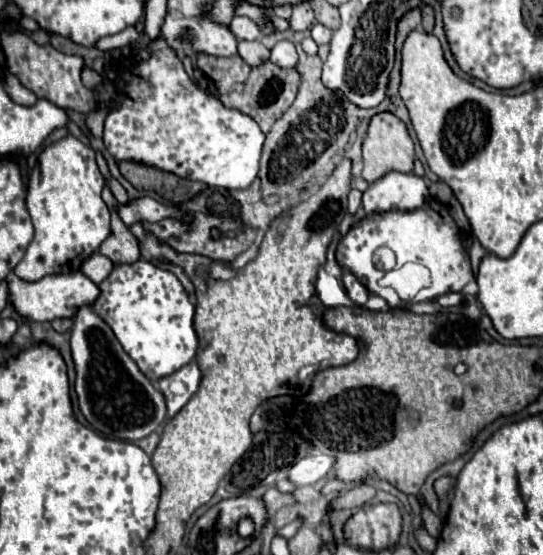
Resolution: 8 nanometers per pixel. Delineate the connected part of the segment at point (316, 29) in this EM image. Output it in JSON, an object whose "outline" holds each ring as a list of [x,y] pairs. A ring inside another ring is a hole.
{"outline":[[[315,24],[315,26],[311,28],[311,38],[313,38],[317,44],[329,44],[331,34],[333,34],[333,32],[331,32],[327,26],[323,26],[323,24]]]}

